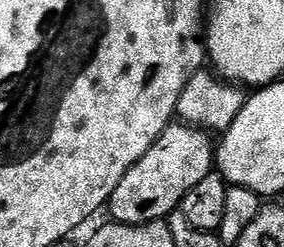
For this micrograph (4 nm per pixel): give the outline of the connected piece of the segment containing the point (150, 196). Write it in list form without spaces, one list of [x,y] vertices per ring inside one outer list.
[[[182,123],[168,125],[167,130],[155,140],[153,147],[149,147],[143,158],[127,172],[125,179],[117,183],[109,202],[110,220],[121,225],[144,225],[150,221],[162,221],[170,217],[182,206],[185,195],[193,191],[193,187],[197,187],[197,183],[205,179],[205,175],[213,172],[216,161],[217,149],[213,144],[212,134],[206,129],[195,129]]]

